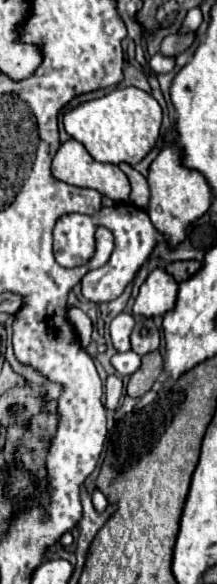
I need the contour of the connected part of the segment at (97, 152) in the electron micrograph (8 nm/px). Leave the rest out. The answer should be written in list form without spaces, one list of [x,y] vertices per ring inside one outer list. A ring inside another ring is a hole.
[[[135,86],[115,88],[113,92],[101,98],[83,102],[77,108],[65,112],[63,126],[67,134],[77,142],[81,142],[97,162],[109,162],[109,164],[127,162],[135,166],[151,152],[151,148],[159,138],[161,106],[151,94]]]

